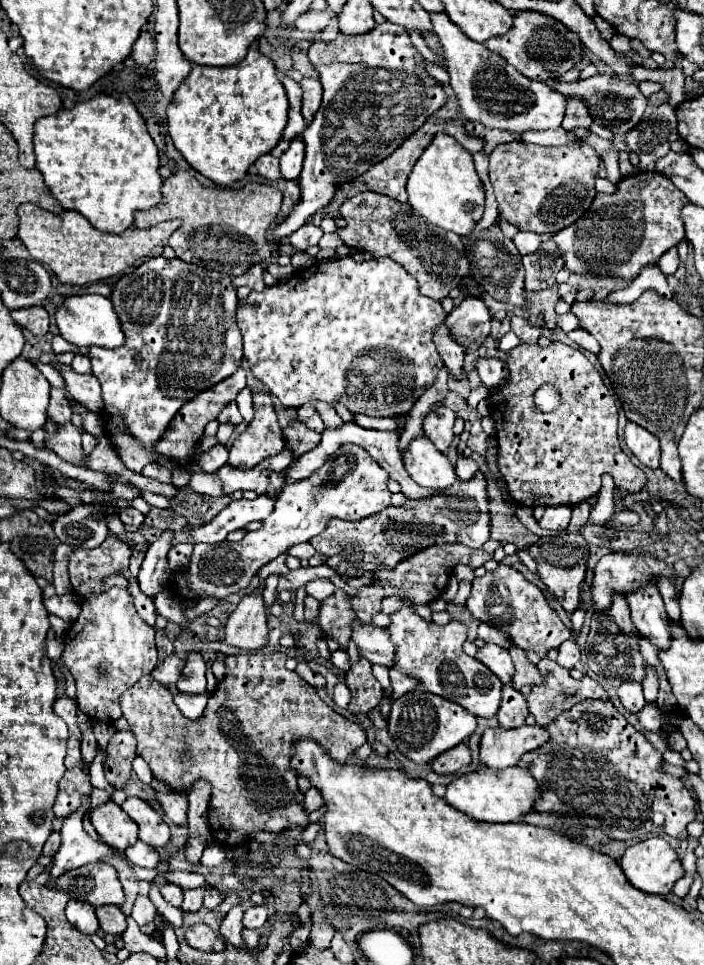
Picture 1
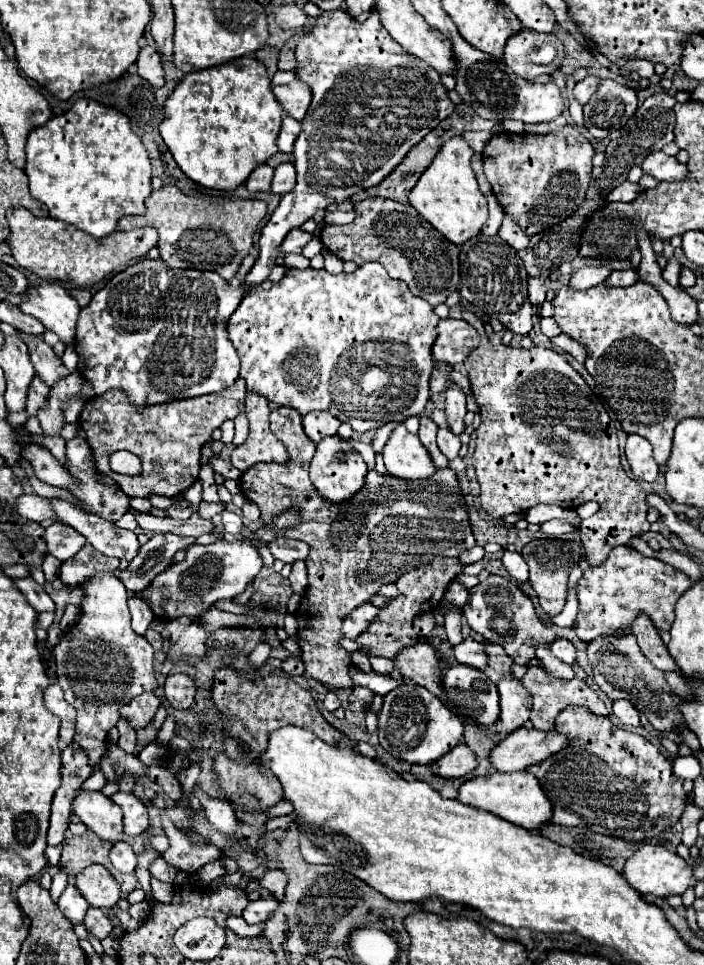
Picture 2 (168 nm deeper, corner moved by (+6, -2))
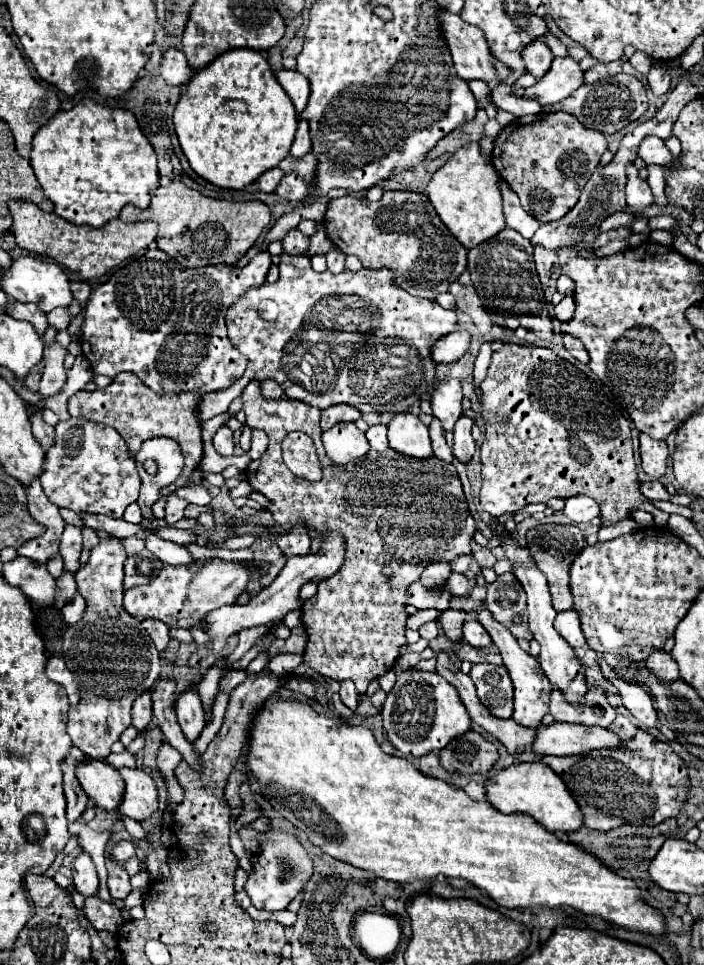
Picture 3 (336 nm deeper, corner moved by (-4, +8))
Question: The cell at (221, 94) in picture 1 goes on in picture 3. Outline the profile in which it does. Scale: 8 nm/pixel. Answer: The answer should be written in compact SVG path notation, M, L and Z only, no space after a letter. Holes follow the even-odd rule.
M230 49L210 65L198 69L188 81L174 109L174 129L190 167L206 181L224 189L242 189L264 171L276 167L288 153L298 127L290 97L274 77L266 57L254 49Z

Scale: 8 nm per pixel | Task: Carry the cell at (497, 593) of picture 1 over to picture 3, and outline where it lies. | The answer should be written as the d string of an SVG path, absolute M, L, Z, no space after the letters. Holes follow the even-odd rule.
M514 573L498 575L494 583L482 583L486 589L484 607L490 609L492 617L510 629L516 639L533 639L528 629L528 615L526 615L526 593Z

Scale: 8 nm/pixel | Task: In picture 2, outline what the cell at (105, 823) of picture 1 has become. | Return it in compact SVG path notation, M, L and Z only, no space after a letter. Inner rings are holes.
M78 791L74 797L74 813L80 821L106 841L118 841L122 837L122 809L100 791Z

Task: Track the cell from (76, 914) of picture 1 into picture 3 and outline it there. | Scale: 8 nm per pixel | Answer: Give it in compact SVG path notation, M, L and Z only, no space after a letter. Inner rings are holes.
M88 853L78 855L72 863L72 883L74 889L84 897L92 897L98 893L98 875Z

